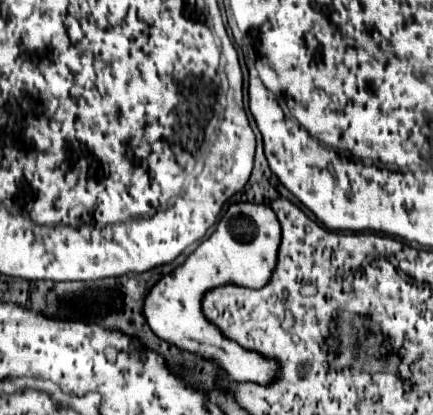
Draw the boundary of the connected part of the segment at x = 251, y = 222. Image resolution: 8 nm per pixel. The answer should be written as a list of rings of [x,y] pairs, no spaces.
[[[237,202],[231,204],[217,224],[215,232],[197,246],[197,250],[171,274],[163,276],[145,298],[145,318],[151,330],[193,354],[203,354],[215,360],[235,382],[255,382],[269,386],[277,380],[279,362],[267,358],[255,350],[241,348],[237,342],[221,334],[221,330],[211,324],[203,314],[203,298],[207,292],[219,286],[235,284],[243,288],[263,288],[269,284],[279,256],[281,246],[281,224],[269,204],[257,202]]]

